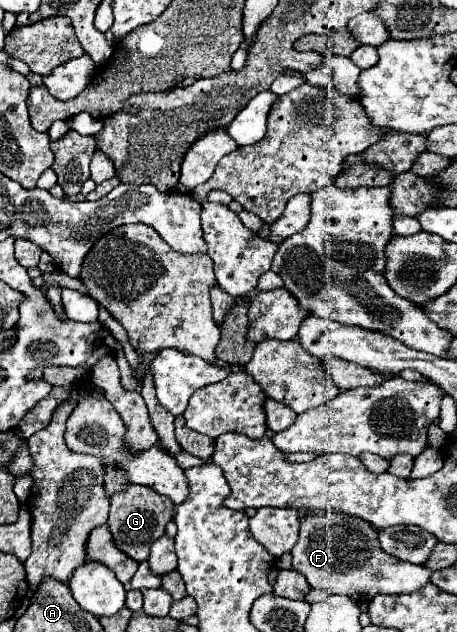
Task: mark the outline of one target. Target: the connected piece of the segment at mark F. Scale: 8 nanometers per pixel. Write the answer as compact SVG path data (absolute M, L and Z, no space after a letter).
M319 510L319 514L313 512L303 516L299 538L291 556L293 568L307 578L311 588L321 588L329 594L345 594L357 602L377 594L417 592L431 580L433 574L427 566L413 566L411 562L389 556L379 544L377 530L369 522L345 512Z

